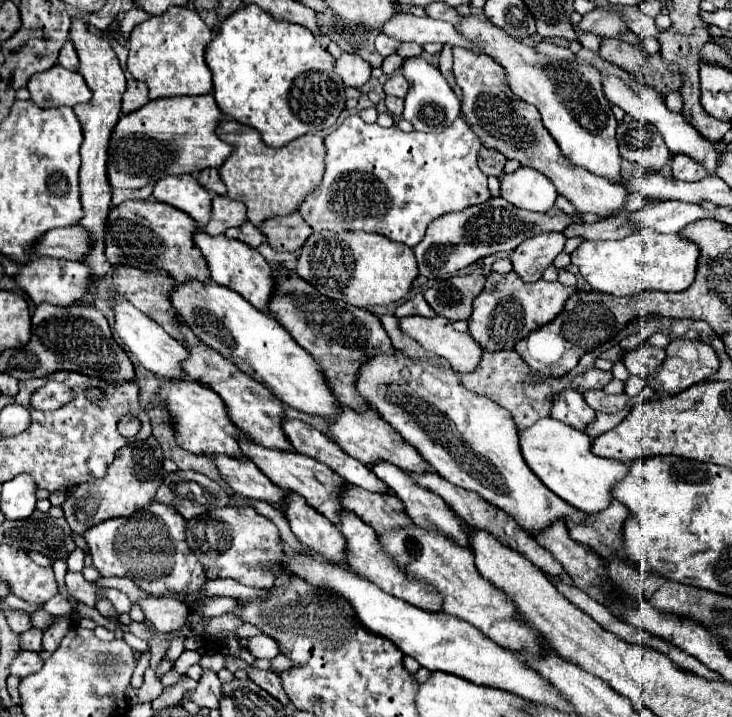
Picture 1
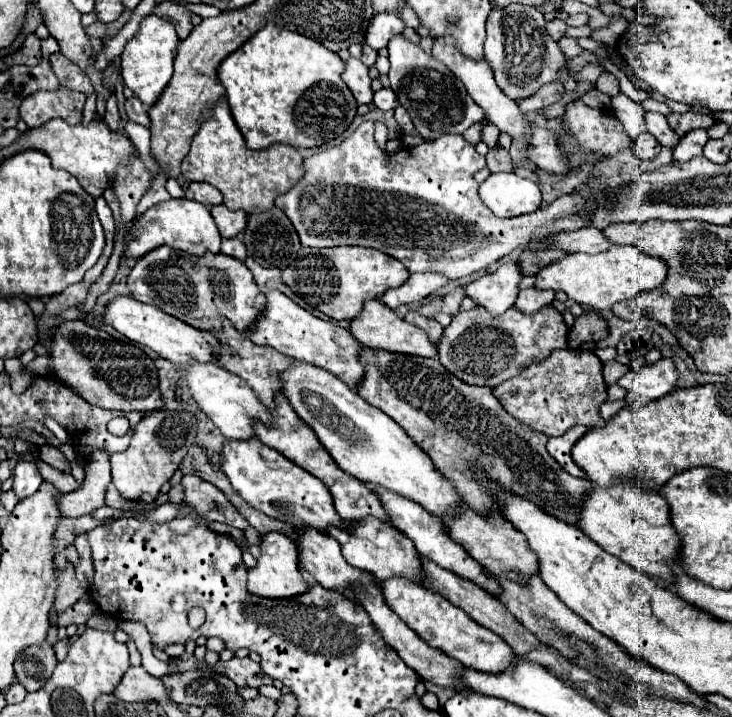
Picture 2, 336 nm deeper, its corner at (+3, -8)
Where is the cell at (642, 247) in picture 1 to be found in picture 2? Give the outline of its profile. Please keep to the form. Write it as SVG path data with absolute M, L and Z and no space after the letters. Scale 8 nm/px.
M611 246L601 254L569 254L535 274L537 290L561 290L581 306L611 310L621 300L635 298L639 292L661 286L667 278L667 266L659 258L643 254L637 246Z

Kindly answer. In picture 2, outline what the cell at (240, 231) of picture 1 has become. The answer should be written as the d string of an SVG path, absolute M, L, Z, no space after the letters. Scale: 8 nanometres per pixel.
M229 238L229 240L223 240L221 252L227 254L227 256L233 256L233 258L237 258L237 260L245 260L245 258L247 258L247 252L245 252L245 246L243 246L241 238Z

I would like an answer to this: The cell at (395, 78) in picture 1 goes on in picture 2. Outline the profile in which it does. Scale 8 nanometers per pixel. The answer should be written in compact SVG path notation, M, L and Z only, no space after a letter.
M383 88L379 92L375 92L373 96L373 104L379 108L379 110L395 110L399 106L397 102L397 96L391 88Z

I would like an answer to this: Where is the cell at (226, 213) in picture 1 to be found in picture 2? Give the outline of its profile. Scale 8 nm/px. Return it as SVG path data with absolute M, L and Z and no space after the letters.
M225 204L213 206L211 216L213 216L213 220L215 220L215 224L217 224L223 238L239 236L245 230L245 224L247 224L247 214L243 210L233 212Z

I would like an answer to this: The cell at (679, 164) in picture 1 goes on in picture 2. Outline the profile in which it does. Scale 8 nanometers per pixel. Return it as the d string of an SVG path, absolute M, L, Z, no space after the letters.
M691 130L691 132L687 132L687 134L681 138L679 146L675 148L673 160L677 160L677 162L687 162L687 160L703 154L703 146L705 146L707 140L709 140L709 136L707 136L705 130Z

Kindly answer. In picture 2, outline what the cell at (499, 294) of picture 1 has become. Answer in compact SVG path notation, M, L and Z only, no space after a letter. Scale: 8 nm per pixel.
M475 306L469 312L453 316L437 344L437 352L439 362L465 384L497 388L501 382L519 376L527 366L549 358L553 350L567 348L567 334L569 328L553 306L545 306L533 316L519 312L515 306L501 316Z

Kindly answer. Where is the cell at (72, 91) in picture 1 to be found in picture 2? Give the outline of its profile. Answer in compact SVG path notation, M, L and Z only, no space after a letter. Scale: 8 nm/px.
M59 88L55 92L35 92L21 104L21 118L29 128L37 128L51 118L63 118L69 124L79 124L87 96L83 92Z

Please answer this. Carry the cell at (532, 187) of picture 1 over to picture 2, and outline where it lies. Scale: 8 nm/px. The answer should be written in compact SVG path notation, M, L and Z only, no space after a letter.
M501 172L501 174L491 174L481 186L479 186L479 198L487 208L499 216L499 218L511 218L511 216L521 216L535 212L541 204L541 190L533 180L525 180L513 172Z

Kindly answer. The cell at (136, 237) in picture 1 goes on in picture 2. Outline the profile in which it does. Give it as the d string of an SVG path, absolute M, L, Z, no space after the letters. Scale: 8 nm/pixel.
M167 246L155 248L151 254L139 258L129 274L127 286L135 300L157 306L169 316L209 332L223 330L223 318L231 320L239 332L247 332L247 326L255 322L255 314L263 310L265 302L261 288L241 260L225 254L205 254L201 258L189 256L189 260L185 260Z

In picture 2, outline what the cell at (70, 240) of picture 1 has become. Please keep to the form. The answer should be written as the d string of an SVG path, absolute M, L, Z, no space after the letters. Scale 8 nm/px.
M171 198L167 202L159 202L151 206L125 234L125 256L141 258L143 254L159 248L169 246L173 250L181 250L191 256L203 256L205 252L217 254L221 248L221 234L211 218L211 212L207 206L187 200L187 198Z

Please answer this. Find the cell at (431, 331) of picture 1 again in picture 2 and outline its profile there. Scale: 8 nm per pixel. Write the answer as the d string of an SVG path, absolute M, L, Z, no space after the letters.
M367 300L363 304L363 310L351 320L349 332L367 348L373 350L387 350L387 352L399 352L399 354L411 354L411 356L423 356L423 358L435 358L437 348L431 346L427 334L401 320L389 306L385 306L381 300Z

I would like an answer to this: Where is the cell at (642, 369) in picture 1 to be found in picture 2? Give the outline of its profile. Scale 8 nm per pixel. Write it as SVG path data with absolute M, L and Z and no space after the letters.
M669 356L657 360L655 364L645 364L637 376L633 388L643 398L643 402L657 400L677 388L677 368Z

